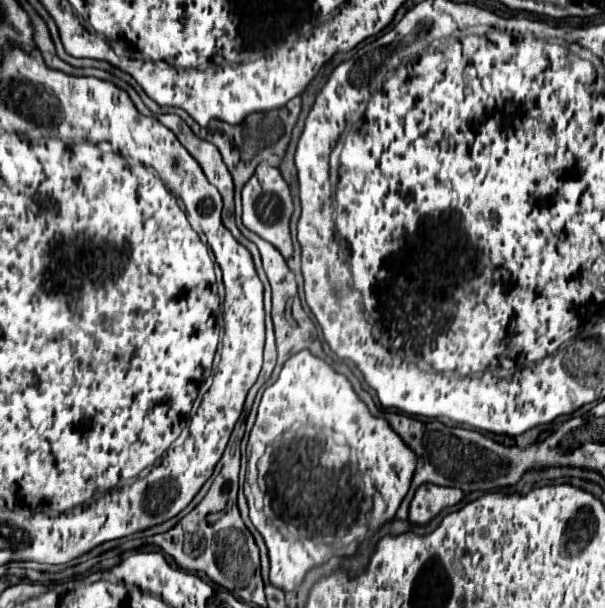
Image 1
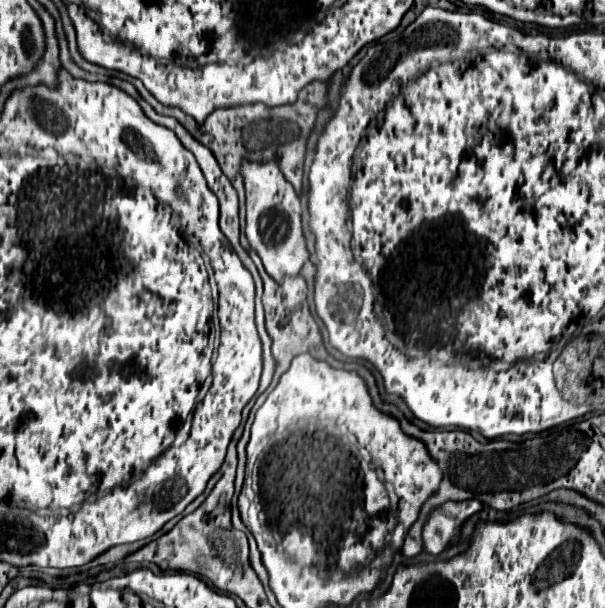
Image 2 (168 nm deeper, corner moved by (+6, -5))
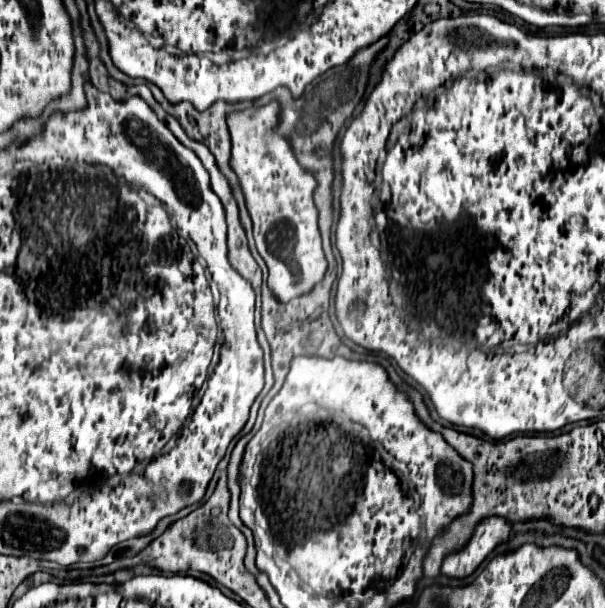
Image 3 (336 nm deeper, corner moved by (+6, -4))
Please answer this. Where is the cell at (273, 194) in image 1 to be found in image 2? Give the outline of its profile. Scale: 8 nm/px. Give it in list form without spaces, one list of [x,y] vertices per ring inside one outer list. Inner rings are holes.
[[[276,160],[272,162],[248,162],[240,166],[240,174],[246,186],[246,238],[250,248],[262,258],[266,272],[280,284],[286,276],[298,276],[302,266],[310,260],[304,228],[302,206],[294,186],[284,178]]]

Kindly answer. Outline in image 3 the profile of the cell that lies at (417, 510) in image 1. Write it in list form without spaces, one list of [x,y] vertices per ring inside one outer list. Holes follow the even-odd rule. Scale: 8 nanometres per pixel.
[[[484,517],[478,521],[468,543],[452,551],[442,561],[442,573],[450,577],[466,577],[486,559],[486,555],[510,535],[510,525],[502,517]]]

